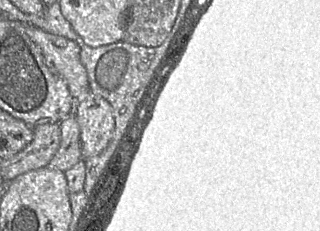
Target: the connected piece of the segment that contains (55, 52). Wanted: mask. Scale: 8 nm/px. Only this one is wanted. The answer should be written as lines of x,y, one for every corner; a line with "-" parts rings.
24,25
26,33
40,47
48,67
66,82
72,97
76,101
83,98
89,91
89,82
80,60
81,42

